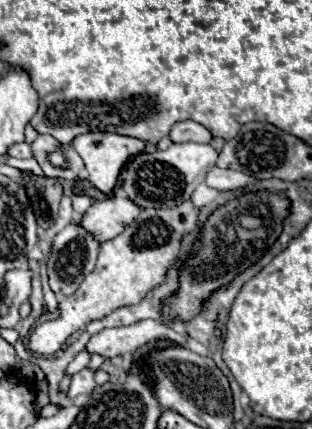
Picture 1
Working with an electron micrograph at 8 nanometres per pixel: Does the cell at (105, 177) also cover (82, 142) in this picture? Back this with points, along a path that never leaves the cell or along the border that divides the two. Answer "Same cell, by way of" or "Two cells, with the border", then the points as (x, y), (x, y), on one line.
Same cell, by way of (94, 157)

